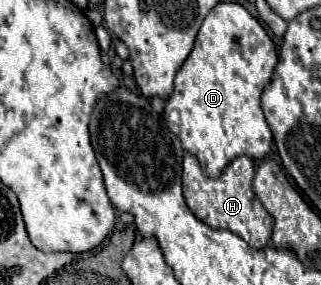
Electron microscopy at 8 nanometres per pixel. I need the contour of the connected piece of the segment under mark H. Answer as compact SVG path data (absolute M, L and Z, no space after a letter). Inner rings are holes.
M184 153L184 173L182 173L182 187L184 187L184 199L190 211L204 221L206 225L214 229L228 229L236 235L240 235L250 247L262 249L270 243L272 215L264 209L264 205L258 201L258 197L252 191L252 179L254 179L254 161L250 157L236 157L226 169L220 173L220 177L210 179L202 173L198 159L194 155Z

